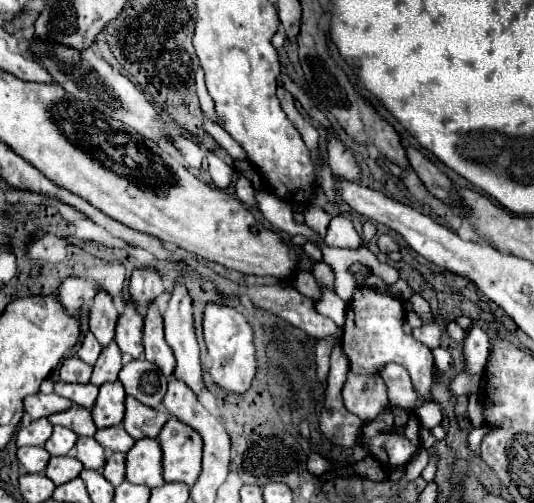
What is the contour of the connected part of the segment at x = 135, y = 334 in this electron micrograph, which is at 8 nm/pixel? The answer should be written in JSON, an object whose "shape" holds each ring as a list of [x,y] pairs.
{"shape":[[[132,301],[126,303],[124,311],[118,317],[114,341],[118,343],[118,347],[120,347],[122,353],[128,353],[134,359],[144,349],[142,347],[142,315],[136,309],[136,305],[132,305]]]}

